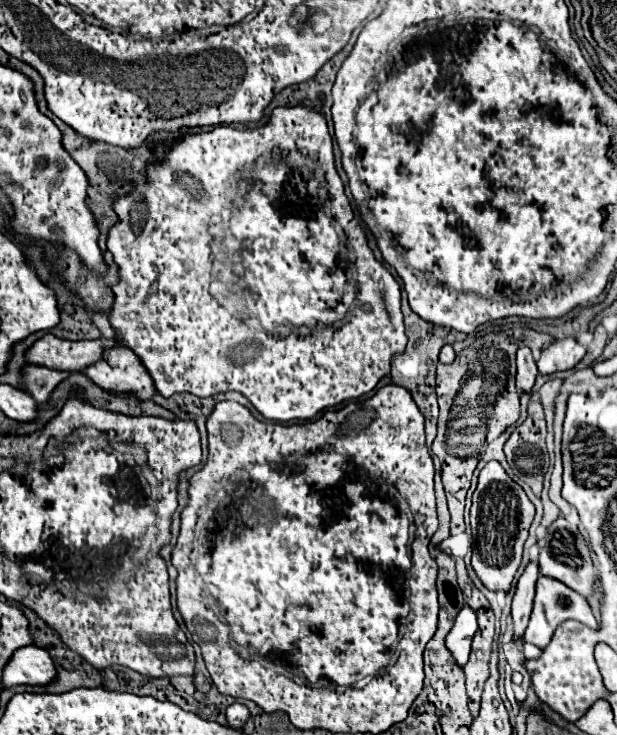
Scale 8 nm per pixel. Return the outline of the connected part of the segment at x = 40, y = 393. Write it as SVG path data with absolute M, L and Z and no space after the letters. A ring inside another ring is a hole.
M26 364L22 368L22 384L26 386L26 392L38 402L46 402L50 392L56 388L56 384L60 384L64 378L68 376L68 372L60 372L60 370L50 370L44 366L32 366Z

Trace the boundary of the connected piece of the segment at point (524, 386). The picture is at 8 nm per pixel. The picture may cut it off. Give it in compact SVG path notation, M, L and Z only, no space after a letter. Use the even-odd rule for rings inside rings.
M522 346L518 350L518 374L516 374L516 388L520 392L530 392L532 386L534 386L534 380L536 380L536 374L538 374L538 368L536 368L536 362L532 358L532 352L530 348Z

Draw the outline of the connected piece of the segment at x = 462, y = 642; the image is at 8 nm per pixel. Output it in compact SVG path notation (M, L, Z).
M470 606L460 608L454 626L450 634L446 636L446 646L452 652L454 660L464 666L470 656L470 646L472 646L472 636L478 632L478 618L476 612Z

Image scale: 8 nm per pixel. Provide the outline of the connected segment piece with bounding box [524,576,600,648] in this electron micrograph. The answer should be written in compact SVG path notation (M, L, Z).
M540 576L538 582L536 582L534 610L532 610L528 628L524 632L524 640L530 642L530 644L534 644L534 646L538 646L538 648L544 648L552 640L552 634L558 628L558 624L562 624L564 620L578 620L578 622L586 624L588 628L592 628L592 630L600 628L598 622L596 622L596 618L594 618L594 614L592 614L592 608L586 602L584 596L580 596L578 592L574 592L566 584L560 584L560 580L552 580L550 576Z

